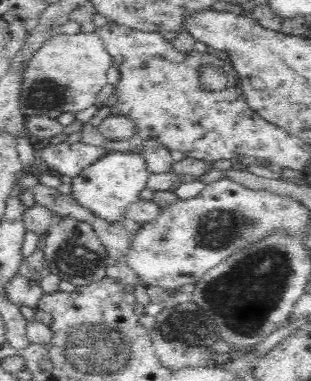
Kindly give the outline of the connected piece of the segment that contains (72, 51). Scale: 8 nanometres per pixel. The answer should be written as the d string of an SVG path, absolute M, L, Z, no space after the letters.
M95 31L50 36L24 71L19 99L22 113L26 117L45 115L56 119L62 113L75 114L92 107L100 89L108 83L106 75L112 66L113 57Z

